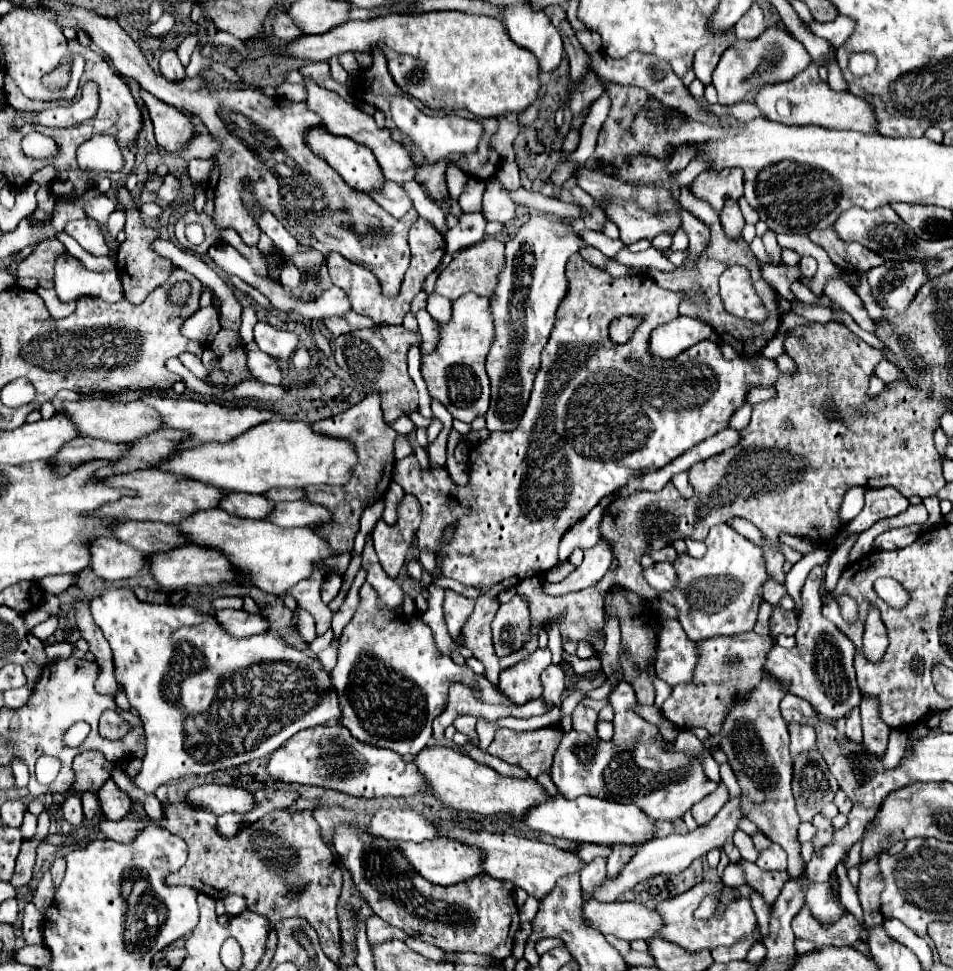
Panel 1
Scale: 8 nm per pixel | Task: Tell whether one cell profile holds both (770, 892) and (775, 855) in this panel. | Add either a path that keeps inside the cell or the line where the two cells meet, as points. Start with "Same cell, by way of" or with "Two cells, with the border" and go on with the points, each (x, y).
Two cells, with the border (756, 863), (756, 865), (758, 865), (758, 867), (760, 869), (763, 869), (764, 871), (787, 871)

